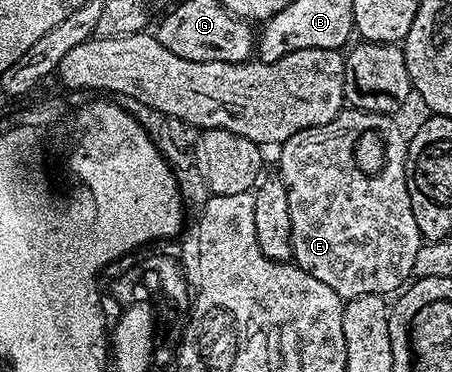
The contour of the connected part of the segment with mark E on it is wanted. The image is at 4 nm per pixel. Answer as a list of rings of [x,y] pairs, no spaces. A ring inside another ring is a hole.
[[[346,107],[336,115],[336,119],[323,125],[308,127],[304,131],[296,131],[296,135],[292,135],[280,145],[282,154],[278,157],[279,166],[277,165],[277,168],[281,172],[284,187],[288,191],[288,215],[292,215],[290,242],[294,252],[293,264],[297,265],[299,269],[303,269],[308,275],[312,275],[312,279],[320,279],[320,283],[332,287],[332,291],[336,291],[336,295],[340,295],[343,299],[364,297],[373,293],[391,295],[390,293],[395,292],[394,294],[397,294],[411,280],[416,263],[416,251],[420,251],[420,247],[424,243],[420,227],[416,227],[416,215],[412,215],[412,203],[406,186],[406,146],[408,141],[405,136],[402,138],[402,133],[398,130],[398,125],[394,120],[393,116],[385,113],[369,113],[363,109]],[[368,139],[373,141],[378,151],[378,159],[372,167],[368,167],[362,161],[362,147]]]

